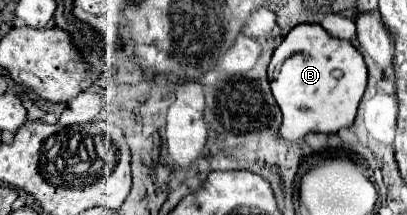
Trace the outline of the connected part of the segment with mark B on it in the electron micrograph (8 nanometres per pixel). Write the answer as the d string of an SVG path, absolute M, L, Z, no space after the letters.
M301 23L293 27L283 43L275 49L269 65L269 81L283 113L281 135L289 141L301 141L311 131L337 133L341 127L349 127L353 123L367 85L367 65L363 63L363 55L353 47L351 41L329 35L317 23Z

